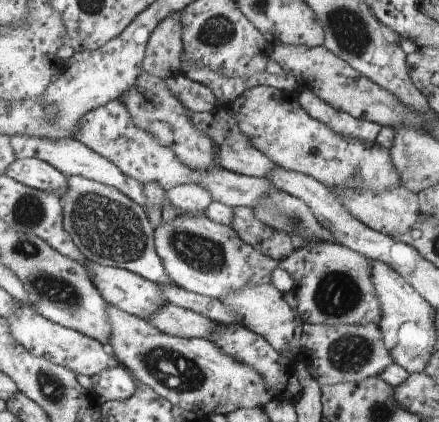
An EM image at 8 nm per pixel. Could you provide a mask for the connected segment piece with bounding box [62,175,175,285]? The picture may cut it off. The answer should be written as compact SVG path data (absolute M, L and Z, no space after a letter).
M81 175L72 176L68 178L68 194L62 198L64 206L64 225L65 228L71 233L72 239L75 244L80 248L81 252L84 252L87 260L108 266L108 267L119 267L130 270L139 276L145 277L147 280L153 281L154 283L171 283L174 282L170 280L170 276L165 270L164 262L161 260L160 254L156 249L156 238L154 236L155 222L152 222L146 208L142 204L137 204L132 197L128 197L124 192L121 192L118 188L112 187L111 185L106 185L105 183L100 183L97 181L92 181L87 177L82 177Z

